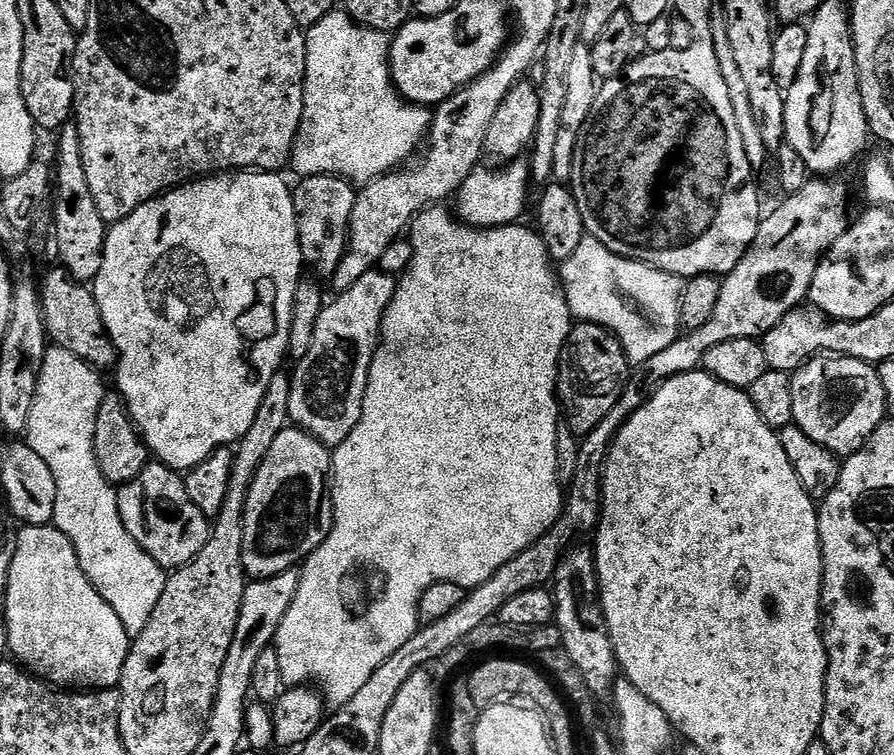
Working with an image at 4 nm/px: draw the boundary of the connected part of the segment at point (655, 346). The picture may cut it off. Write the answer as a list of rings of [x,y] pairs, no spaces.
[[[586,238],[582,246],[559,265],[558,279],[573,317],[585,324],[597,324],[611,332],[616,341],[624,347],[629,365],[635,366],[654,358],[654,354],[666,350],[666,346],[670,346],[670,342],[674,342],[676,337],[681,335],[680,299],[684,289],[684,280],[681,277],[643,264],[640,260],[622,258],[606,250],[602,242]]]

